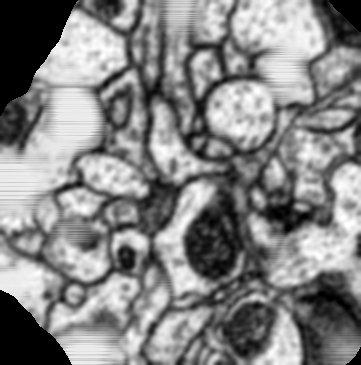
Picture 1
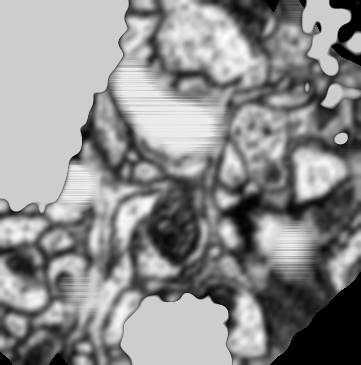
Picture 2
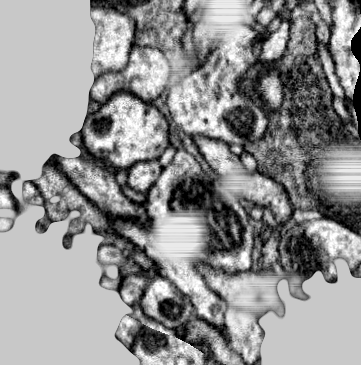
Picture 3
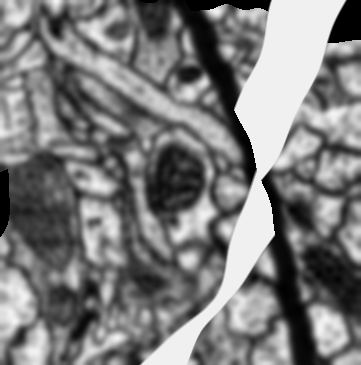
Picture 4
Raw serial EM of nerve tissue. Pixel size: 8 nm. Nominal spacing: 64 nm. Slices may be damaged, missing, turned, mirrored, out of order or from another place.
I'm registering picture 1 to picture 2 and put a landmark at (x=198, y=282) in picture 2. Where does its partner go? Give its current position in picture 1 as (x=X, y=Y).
(x=236, y=300)

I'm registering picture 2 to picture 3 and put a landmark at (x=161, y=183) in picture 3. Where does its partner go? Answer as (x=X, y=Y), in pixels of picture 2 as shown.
(x=151, y=194)

